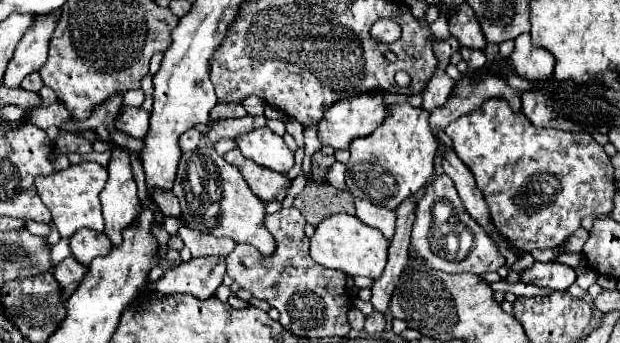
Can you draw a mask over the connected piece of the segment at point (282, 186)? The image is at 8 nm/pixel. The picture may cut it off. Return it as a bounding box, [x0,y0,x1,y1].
[223,148,291,202]

